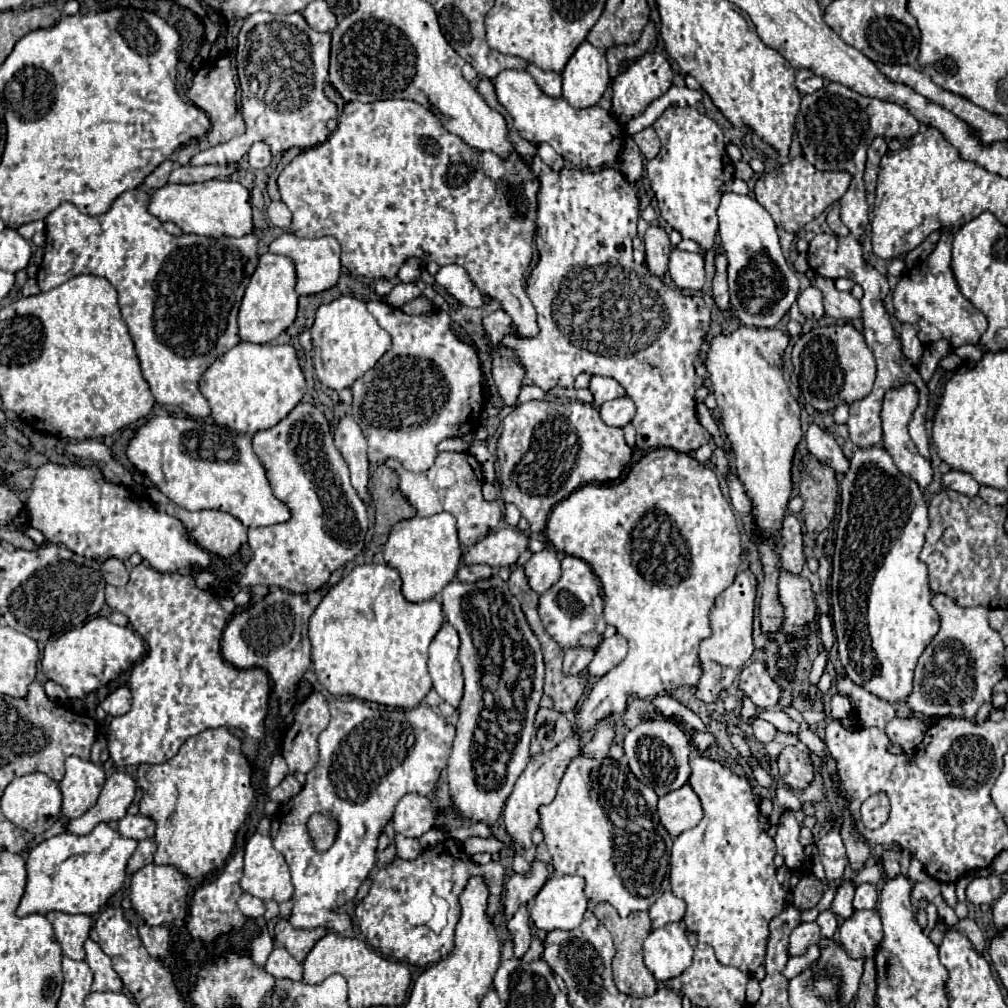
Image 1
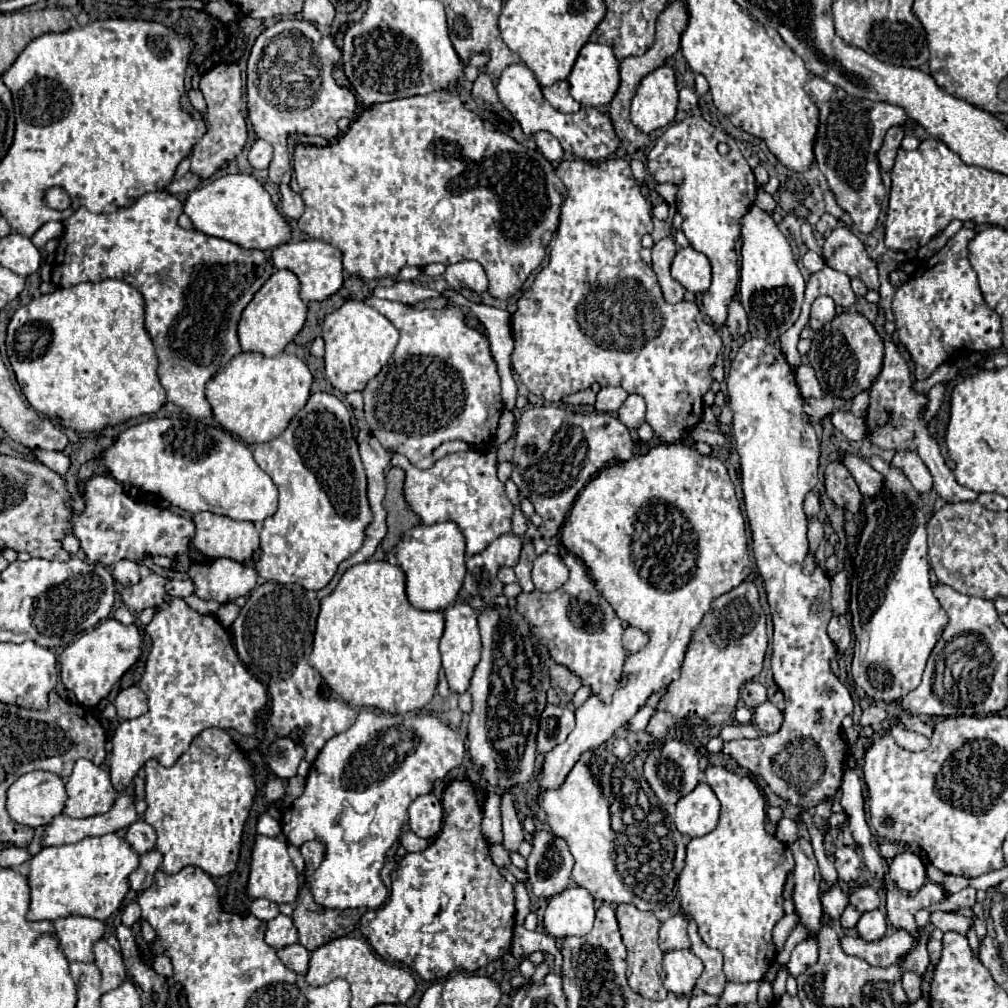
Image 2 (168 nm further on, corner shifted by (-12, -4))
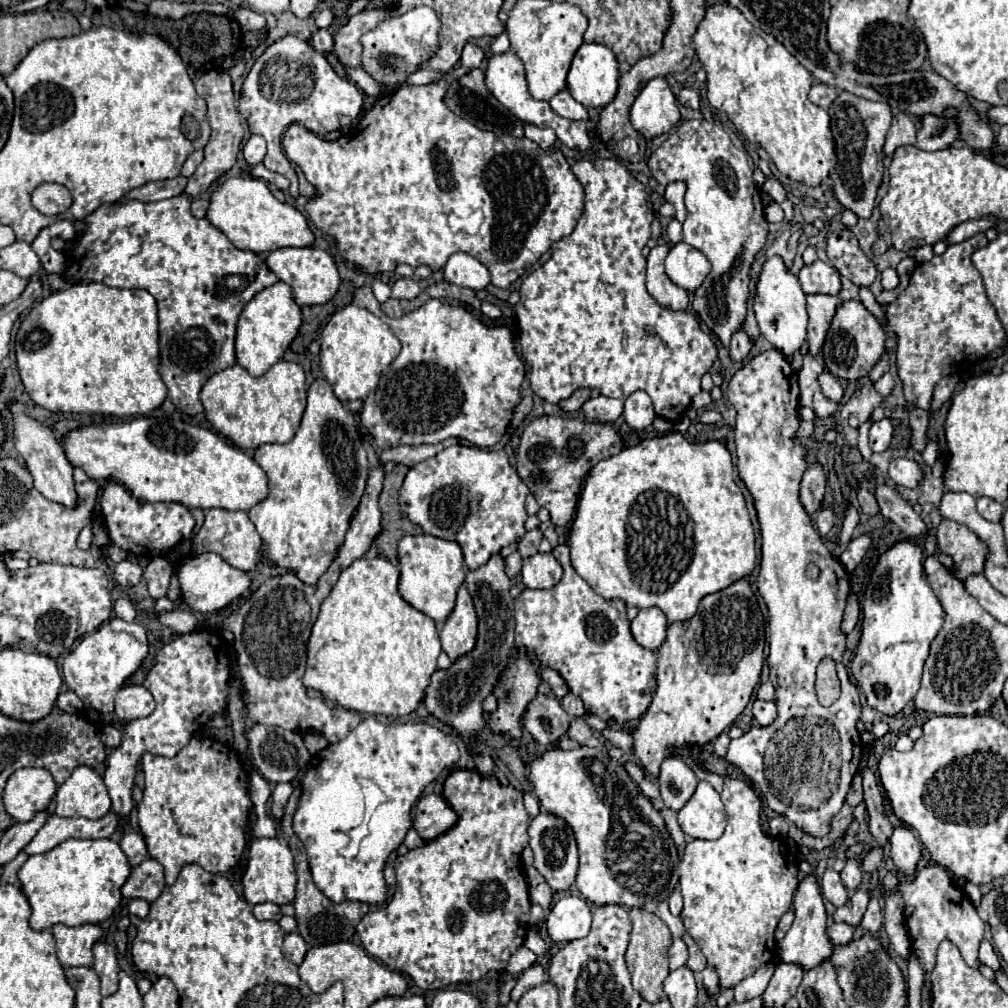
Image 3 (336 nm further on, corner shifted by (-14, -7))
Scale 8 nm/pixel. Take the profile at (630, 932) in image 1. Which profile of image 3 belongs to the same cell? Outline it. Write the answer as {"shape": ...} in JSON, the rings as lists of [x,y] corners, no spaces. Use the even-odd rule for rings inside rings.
{"shape":[[[640,907],[630,909],[630,923],[632,923],[632,933],[630,933],[630,943],[626,951],[626,963],[632,975],[632,985],[648,1003],[662,1001],[666,999],[662,983],[670,971],[668,969],[668,947],[672,943],[672,935],[664,921],[660,921],[654,913],[648,913],[646,909],[640,909]]]}

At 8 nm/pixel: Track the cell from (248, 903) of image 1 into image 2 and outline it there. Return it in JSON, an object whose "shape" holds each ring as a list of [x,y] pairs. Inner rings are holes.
{"shape":[[[258,898],[258,900],[252,900],[250,904],[250,912],[260,918],[260,920],[272,920],[276,918],[280,912],[278,912],[278,904],[276,902],[270,902],[270,900],[264,900],[264,898]]]}

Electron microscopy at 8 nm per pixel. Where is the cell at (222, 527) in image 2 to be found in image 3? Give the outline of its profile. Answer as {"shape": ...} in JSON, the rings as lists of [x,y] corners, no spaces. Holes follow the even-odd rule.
{"shape":[[[210,509],[206,511],[206,519],[202,529],[192,539],[192,553],[218,553],[226,563],[230,563],[236,569],[252,571],[258,563],[258,551],[260,551],[260,535],[256,533],[256,527],[252,527],[252,521],[244,511],[224,511],[224,509]]]}

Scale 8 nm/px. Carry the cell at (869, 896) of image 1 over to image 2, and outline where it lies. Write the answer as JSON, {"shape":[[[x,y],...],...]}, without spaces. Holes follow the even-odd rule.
{"shape":[[[866,886],[866,888],[858,888],[856,892],[850,894],[850,906],[854,906],[858,912],[868,912],[868,910],[876,910],[880,906],[880,896],[874,888]]]}

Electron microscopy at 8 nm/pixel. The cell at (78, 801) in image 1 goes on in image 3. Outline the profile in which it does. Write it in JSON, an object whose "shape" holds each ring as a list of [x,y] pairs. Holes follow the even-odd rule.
{"shape":[[[78,765],[56,793],[54,813],[60,817],[100,819],[110,811],[110,795],[104,779],[90,767]]]}

